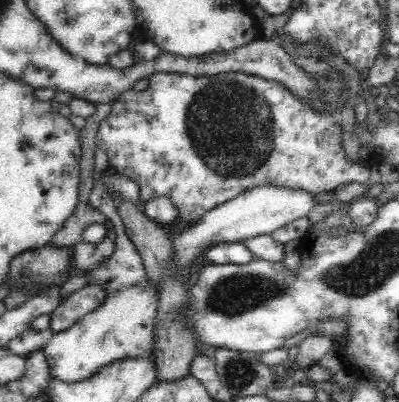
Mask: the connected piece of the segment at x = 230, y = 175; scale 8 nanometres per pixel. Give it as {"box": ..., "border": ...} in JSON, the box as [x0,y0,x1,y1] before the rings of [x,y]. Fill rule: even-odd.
{"box":[96,72,370,221],"border":[[[244,72],[219,73],[209,77],[197,77],[182,73],[152,73],[148,76],[149,85],[142,91],[129,89],[123,91],[120,97],[112,103],[112,109],[100,121],[96,133],[96,145],[98,149],[106,151],[109,165],[114,167],[117,172],[135,181],[140,188],[140,197],[138,204],[142,206],[146,201],[154,197],[169,197],[172,203],[177,207],[178,221],[197,221],[202,219],[203,215],[214,209],[217,205],[224,204],[234,197],[246,192],[247,189],[256,186],[273,185],[281,188],[294,189],[296,191],[306,191],[317,194],[320,191],[332,191],[338,185],[346,185],[357,181],[366,183],[370,177],[370,167],[360,163],[353,163],[346,158],[344,148],[342,148],[342,129],[336,122],[337,118],[330,116],[321,116],[318,112],[310,112],[300,104],[300,100],[282,83],[267,80],[258,76],[250,76]]]}

